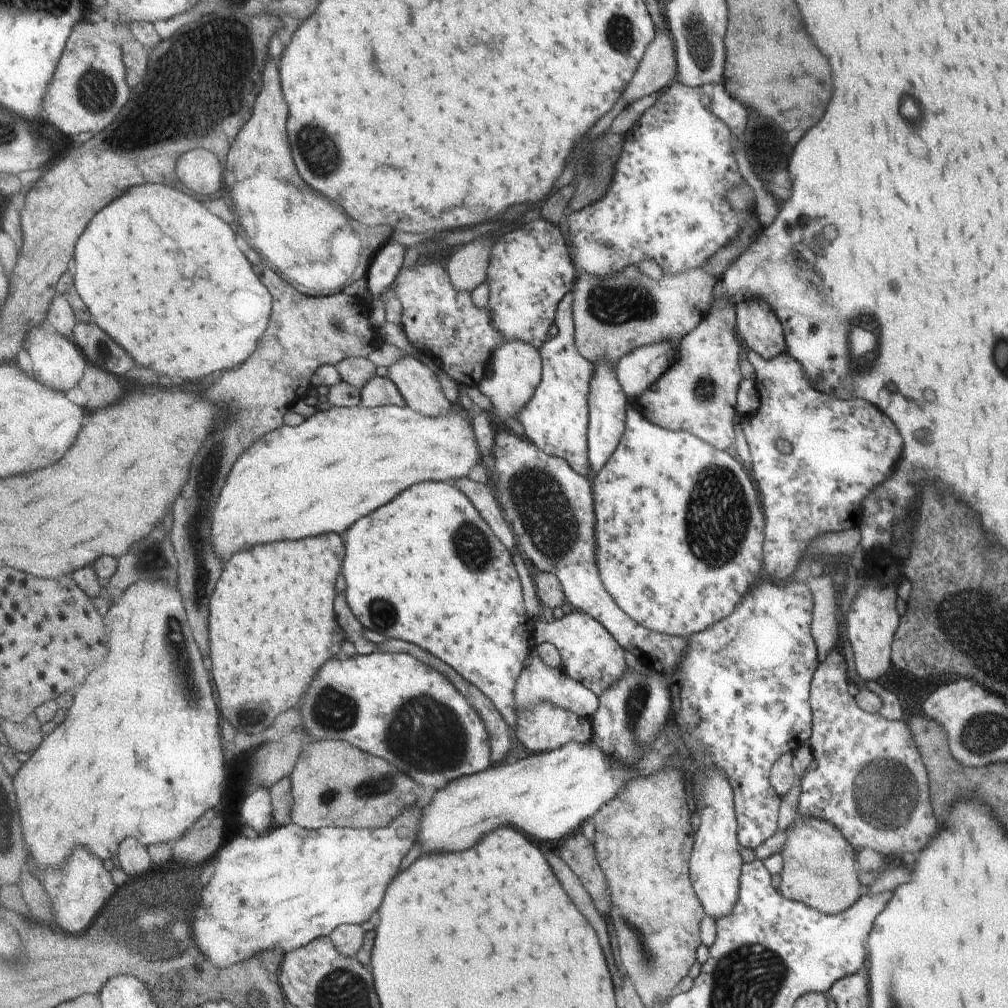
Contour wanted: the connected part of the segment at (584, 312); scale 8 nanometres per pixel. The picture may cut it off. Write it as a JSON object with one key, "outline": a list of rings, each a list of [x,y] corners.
{"outline":[[[693,268],[683,273],[664,273],[661,279],[654,280],[642,274],[635,280],[629,280],[623,272],[609,277],[591,274],[589,271],[577,270],[574,302],[574,323],[576,324],[576,345],[580,353],[589,362],[607,361],[616,368],[624,354],[642,346],[663,341],[680,340],[703,320],[712,304],[712,290],[717,278],[705,273],[701,268]]]}

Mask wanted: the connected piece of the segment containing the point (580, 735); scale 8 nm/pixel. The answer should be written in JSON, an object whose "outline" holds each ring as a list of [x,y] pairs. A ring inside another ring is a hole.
{"outline":[[[545,701],[540,705],[535,705],[532,709],[518,710],[518,730],[516,731],[515,739],[519,747],[524,748],[533,755],[558,751],[573,741],[578,742],[580,745],[582,743],[586,745],[593,740],[592,720],[593,718],[583,718],[552,702]]]}

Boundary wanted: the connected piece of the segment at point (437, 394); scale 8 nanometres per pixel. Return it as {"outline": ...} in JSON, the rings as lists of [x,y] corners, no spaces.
{"outline":[[[404,354],[388,369],[388,378],[398,386],[413,410],[428,417],[440,417],[455,408],[435,372],[412,355]]]}

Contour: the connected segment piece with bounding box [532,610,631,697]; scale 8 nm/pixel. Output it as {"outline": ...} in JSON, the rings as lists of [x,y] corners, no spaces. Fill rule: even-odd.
{"outline":[[[571,610],[561,619],[545,623],[538,618],[533,622],[532,633],[535,644],[550,642],[561,652],[562,668],[571,678],[584,684],[598,697],[615,687],[621,679],[627,676],[631,668],[625,660],[625,649],[614,639],[614,636],[592,616],[586,612]]]}

